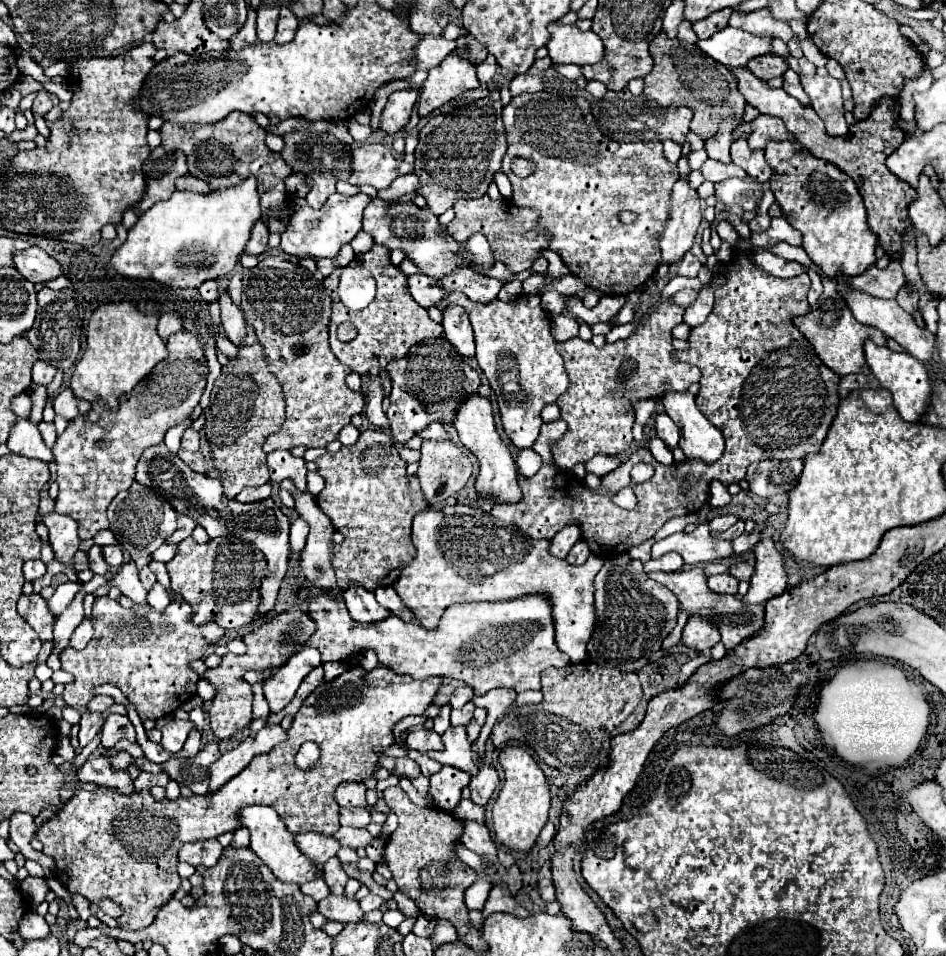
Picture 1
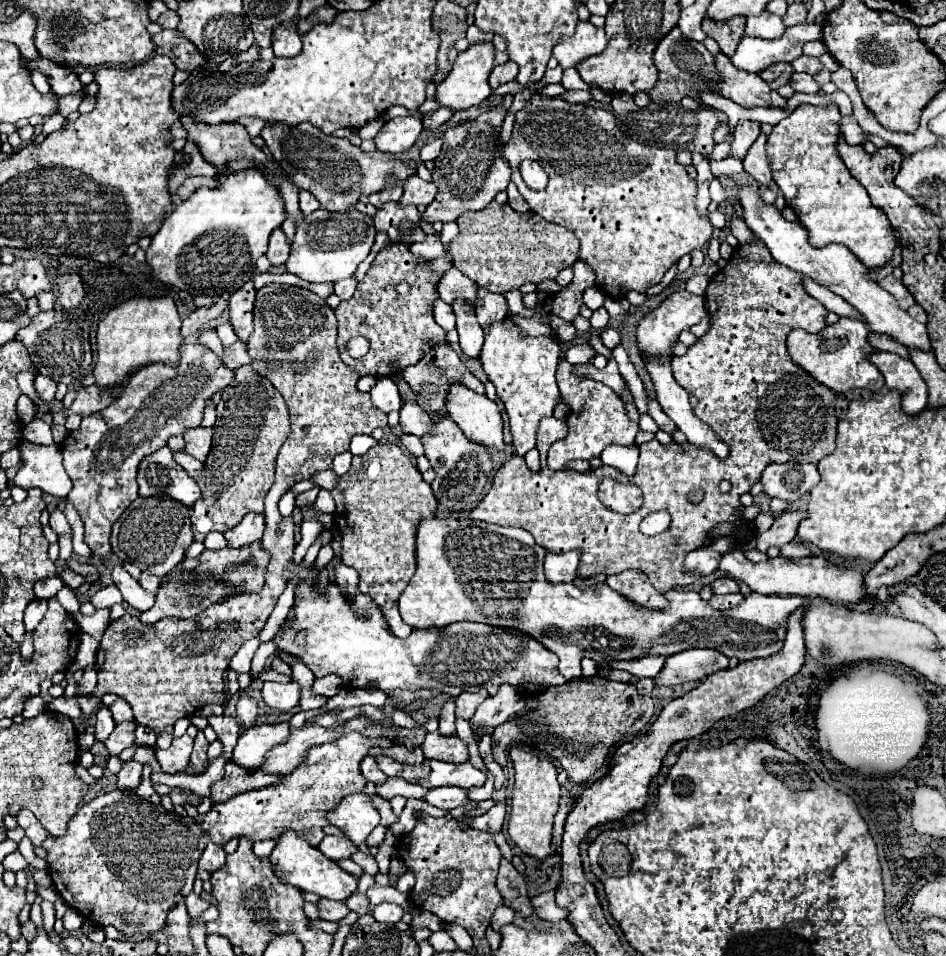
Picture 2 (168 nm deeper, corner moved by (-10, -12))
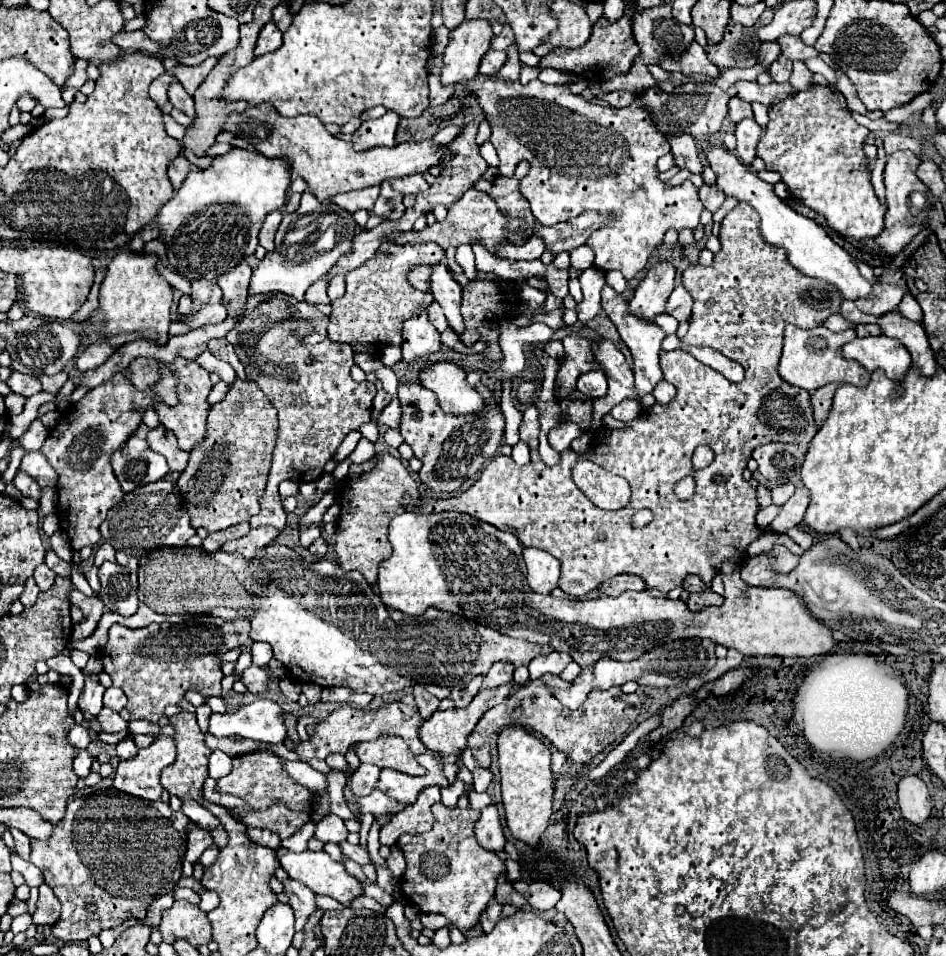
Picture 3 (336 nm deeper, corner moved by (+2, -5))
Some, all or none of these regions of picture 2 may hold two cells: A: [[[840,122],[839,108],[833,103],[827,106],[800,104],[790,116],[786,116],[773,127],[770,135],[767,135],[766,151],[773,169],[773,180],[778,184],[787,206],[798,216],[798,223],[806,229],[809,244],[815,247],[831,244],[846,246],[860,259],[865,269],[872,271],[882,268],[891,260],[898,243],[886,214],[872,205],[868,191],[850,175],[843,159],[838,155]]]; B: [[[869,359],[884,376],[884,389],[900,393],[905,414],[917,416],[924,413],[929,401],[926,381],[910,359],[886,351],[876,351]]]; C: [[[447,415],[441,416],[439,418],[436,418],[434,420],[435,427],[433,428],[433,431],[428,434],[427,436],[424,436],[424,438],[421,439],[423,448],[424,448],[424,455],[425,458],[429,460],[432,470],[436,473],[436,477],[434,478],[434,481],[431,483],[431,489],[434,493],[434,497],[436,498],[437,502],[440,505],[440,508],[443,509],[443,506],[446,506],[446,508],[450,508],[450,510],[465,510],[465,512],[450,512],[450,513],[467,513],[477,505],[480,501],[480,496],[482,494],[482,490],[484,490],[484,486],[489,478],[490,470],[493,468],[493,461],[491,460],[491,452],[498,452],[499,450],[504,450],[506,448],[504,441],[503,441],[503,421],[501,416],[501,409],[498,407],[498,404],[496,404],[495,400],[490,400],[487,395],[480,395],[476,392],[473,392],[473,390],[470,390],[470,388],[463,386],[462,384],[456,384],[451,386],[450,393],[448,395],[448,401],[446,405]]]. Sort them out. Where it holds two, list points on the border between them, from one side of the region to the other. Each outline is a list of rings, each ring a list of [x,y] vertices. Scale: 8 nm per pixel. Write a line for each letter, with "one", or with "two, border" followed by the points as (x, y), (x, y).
A: one
B: one
C: two, border (446, 415), (466, 437), (491, 451)

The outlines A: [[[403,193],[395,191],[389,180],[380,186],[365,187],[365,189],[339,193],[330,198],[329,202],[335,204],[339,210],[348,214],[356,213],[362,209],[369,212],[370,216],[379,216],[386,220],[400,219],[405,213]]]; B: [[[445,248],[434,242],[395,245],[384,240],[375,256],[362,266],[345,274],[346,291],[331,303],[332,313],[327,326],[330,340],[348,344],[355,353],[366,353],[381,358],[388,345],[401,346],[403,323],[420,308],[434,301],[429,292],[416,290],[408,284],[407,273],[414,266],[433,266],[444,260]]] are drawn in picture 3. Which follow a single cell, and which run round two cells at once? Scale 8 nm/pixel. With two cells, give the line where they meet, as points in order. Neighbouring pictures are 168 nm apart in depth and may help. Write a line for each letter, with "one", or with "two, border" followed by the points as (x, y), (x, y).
A: two, border (380, 186), (375, 199), (371, 212)
B: one

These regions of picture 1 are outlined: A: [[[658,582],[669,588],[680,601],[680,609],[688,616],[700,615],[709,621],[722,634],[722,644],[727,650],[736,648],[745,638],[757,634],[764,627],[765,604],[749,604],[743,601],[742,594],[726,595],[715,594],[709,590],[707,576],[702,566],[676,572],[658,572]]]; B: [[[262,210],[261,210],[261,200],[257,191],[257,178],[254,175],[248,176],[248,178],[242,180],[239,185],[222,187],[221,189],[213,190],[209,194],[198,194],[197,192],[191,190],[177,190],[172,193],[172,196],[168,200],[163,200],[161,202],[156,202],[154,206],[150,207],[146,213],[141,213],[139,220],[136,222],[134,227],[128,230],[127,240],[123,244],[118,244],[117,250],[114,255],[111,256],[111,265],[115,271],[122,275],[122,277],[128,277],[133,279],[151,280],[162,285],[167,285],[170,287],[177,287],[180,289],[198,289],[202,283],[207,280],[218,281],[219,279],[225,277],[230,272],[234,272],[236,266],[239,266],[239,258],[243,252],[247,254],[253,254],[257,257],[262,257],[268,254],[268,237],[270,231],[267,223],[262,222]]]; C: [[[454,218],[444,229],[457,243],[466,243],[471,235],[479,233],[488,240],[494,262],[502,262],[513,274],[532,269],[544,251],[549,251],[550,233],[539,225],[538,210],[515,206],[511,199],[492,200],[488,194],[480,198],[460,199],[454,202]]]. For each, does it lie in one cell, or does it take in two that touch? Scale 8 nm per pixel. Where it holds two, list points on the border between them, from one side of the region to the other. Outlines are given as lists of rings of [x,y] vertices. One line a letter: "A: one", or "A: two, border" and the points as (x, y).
A: one
B: two, border (260, 220), (258, 219), (251, 228), (249, 239), (245, 244), (245, 251)
C: one

